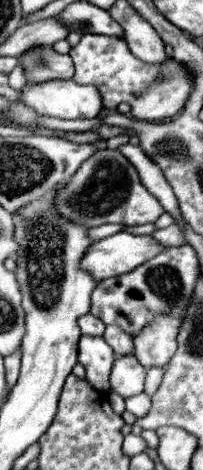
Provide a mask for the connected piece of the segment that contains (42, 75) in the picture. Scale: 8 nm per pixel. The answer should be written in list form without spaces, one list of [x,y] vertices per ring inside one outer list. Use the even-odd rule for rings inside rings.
[[[32,47],[18,57],[28,83],[46,83],[52,79],[72,79],[74,63],[70,55],[60,55],[52,47]]]

